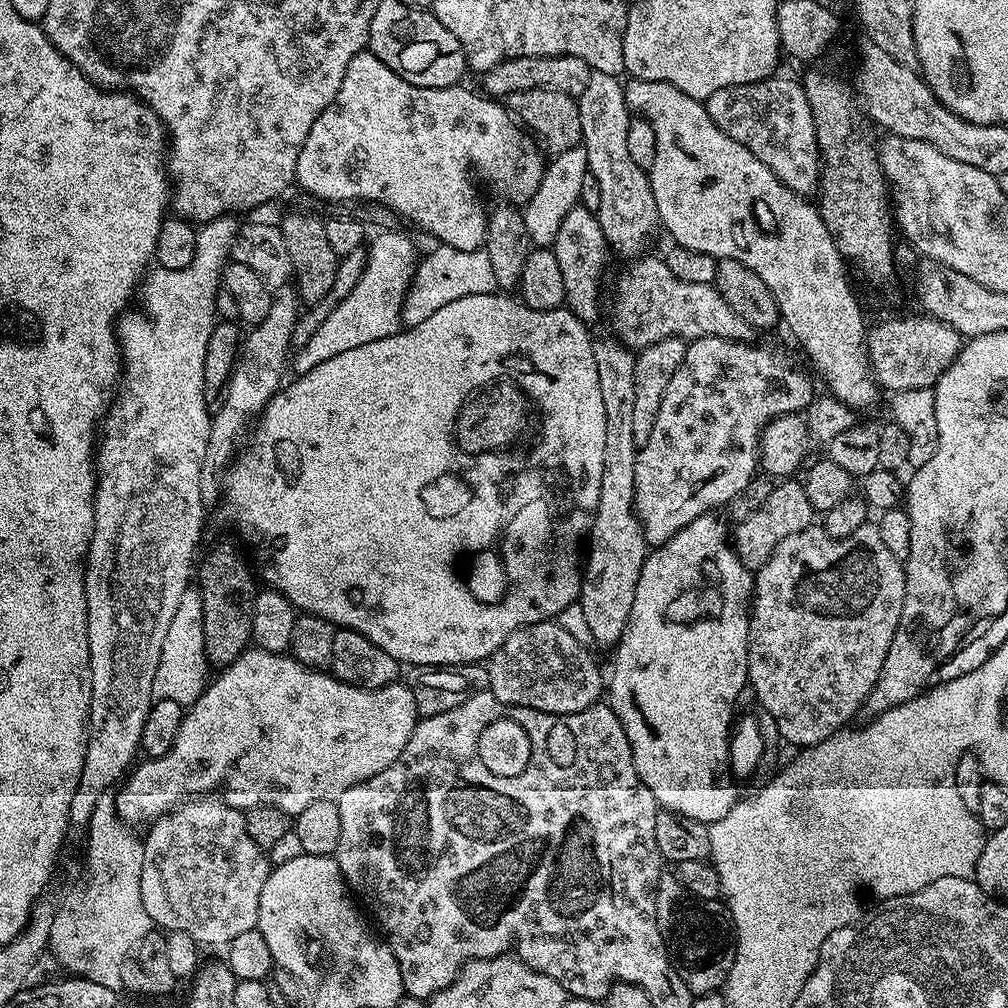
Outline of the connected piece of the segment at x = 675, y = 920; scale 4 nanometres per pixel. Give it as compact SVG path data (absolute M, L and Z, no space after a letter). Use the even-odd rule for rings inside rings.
M674 874L661 875L656 884L656 921L668 947L674 970L682 982L691 990L693 997L720 992L734 966L736 957L736 929L732 927L732 916L720 900L703 900L686 888Z

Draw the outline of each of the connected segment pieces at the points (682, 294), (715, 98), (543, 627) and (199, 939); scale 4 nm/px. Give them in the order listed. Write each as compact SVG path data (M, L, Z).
M663 258L632 262L624 277L616 284L616 301L612 304L612 328L615 339L627 348L639 350L662 338L679 336L689 342L703 336L717 336L727 340L751 341L754 329L750 327L726 302L711 284L682 282L670 274Z
M780 75L714 90L706 107L712 121L721 125L727 136L746 146L754 158L766 162L787 188L808 198L819 189L822 171L818 138L814 134L814 114L806 100L803 83Z
M557 622L521 624L487 661L488 691L498 698L501 706L509 704L512 710L533 708L553 716L581 712L602 696L600 668L588 651Z
M205 794L199 798L189 798L179 808L172 809L166 816L161 816L147 829L148 836L143 837L144 857L142 858L142 906L146 906L146 914L150 914L153 925L165 933L188 932L197 945L220 944L227 946L238 934L246 934L246 930L256 928L260 920L260 899L266 895L266 878L270 871L270 861L265 849L260 848L250 838L246 830L246 815L241 809L231 808L219 795Z

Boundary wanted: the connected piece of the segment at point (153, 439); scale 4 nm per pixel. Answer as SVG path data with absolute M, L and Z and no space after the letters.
M232 214L201 223L196 233L194 262L182 270L153 267L138 288L138 300L140 296L148 316L124 314L116 325L122 353L122 383L107 409L102 428L108 443L100 442L98 446L103 460L97 464L96 494L92 498L94 534L84 561L92 697L88 711L86 762L82 766L82 778L74 802L70 802L73 829L87 829L98 802L109 791L108 787L125 775L133 763L132 758L136 752L138 754L142 726L146 726L148 712L154 703L152 687L158 658L162 658L162 641L166 638L166 630L170 630L174 610L178 610L182 594L190 587L194 576L194 561L198 556L196 547L200 544L206 508L200 484L204 481L206 446L210 442L212 425L204 397L202 370L206 362L206 346L210 346L210 334L218 323L216 296L222 289L224 265L229 263L237 231L238 220Z

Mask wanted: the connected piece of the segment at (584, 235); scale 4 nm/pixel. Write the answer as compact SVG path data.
M583 206L572 208L566 218L562 218L558 238L552 243L551 250L562 270L562 282L566 286L564 302L569 313L577 321L589 322L600 312L600 275L604 272L604 263L610 257L610 245L602 234L599 215Z

